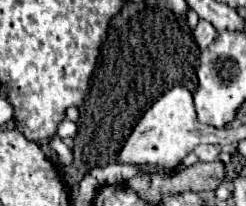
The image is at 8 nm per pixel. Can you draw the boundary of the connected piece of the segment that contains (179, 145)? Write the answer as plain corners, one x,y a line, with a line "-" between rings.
176,86
168,90
160,100
154,102
154,106
140,118
136,124
136,130
128,136
128,142
124,142
118,162
142,168
164,168
174,170
198,144
228,144
228,136
222,136
228,132
210,128
206,124
200,124
196,118
192,94
184,86

